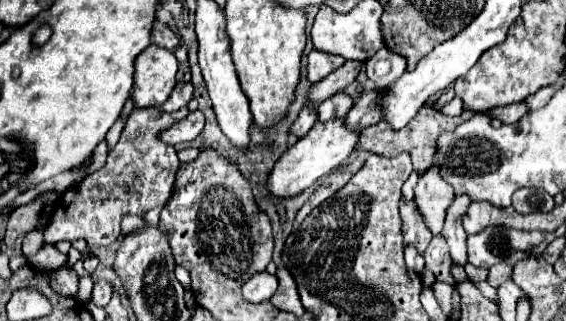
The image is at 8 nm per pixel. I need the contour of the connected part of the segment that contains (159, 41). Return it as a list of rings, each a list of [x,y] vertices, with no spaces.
[[[155,21],[153,29],[151,29],[151,43],[155,43],[157,47],[163,47],[163,49],[175,49],[179,45],[179,37],[167,25]]]

